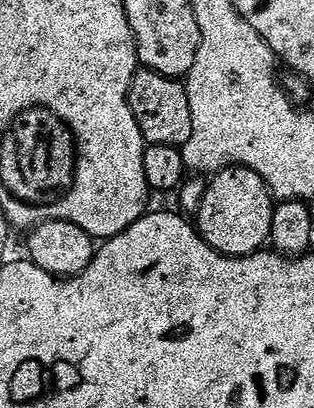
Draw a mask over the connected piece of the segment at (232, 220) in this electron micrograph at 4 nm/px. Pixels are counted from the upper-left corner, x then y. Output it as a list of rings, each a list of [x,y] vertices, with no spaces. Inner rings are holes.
[[[225,167],[209,179],[209,188],[203,197],[203,209],[195,217],[195,226],[201,235],[219,253],[230,257],[253,255],[269,243],[271,233],[271,217],[275,200],[269,193],[269,186],[255,173],[246,167]]]

